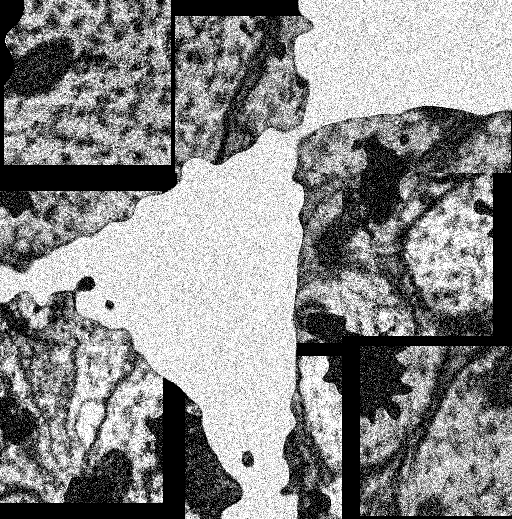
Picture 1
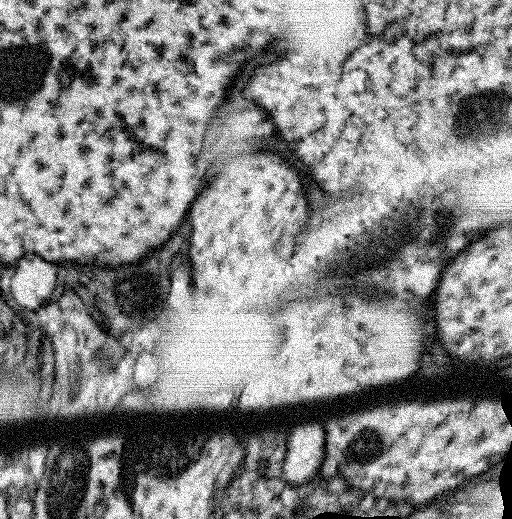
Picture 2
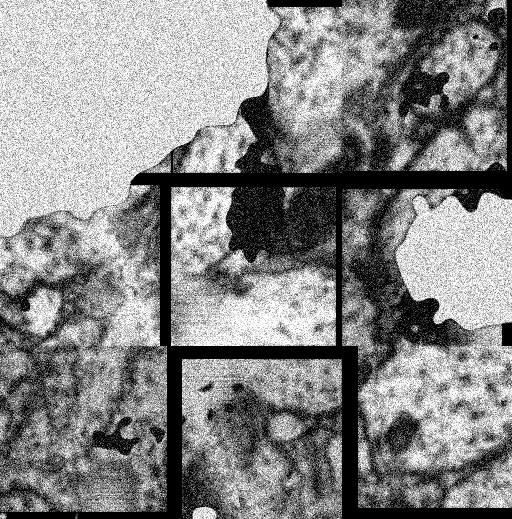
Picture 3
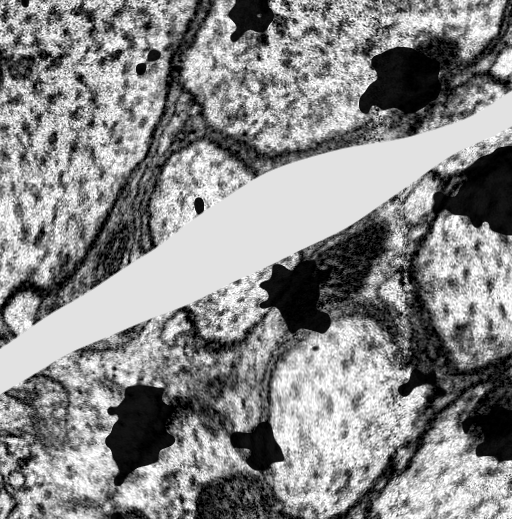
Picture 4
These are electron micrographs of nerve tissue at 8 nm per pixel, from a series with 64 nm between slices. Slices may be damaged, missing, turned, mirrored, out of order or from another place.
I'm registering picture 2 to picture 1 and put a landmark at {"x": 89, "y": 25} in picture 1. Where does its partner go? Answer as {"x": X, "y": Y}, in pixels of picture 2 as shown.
{"x": 77, "y": 29}

